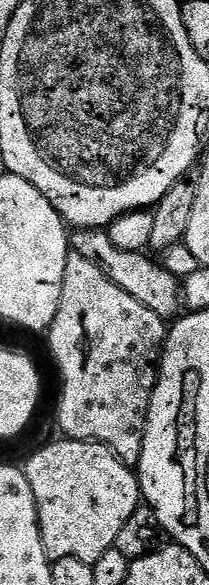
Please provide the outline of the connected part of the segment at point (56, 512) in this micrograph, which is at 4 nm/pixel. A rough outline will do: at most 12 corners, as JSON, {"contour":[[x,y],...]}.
{"contour":[[59,441],[22,466],[52,560],[97,562],[141,505],[133,467]]}

